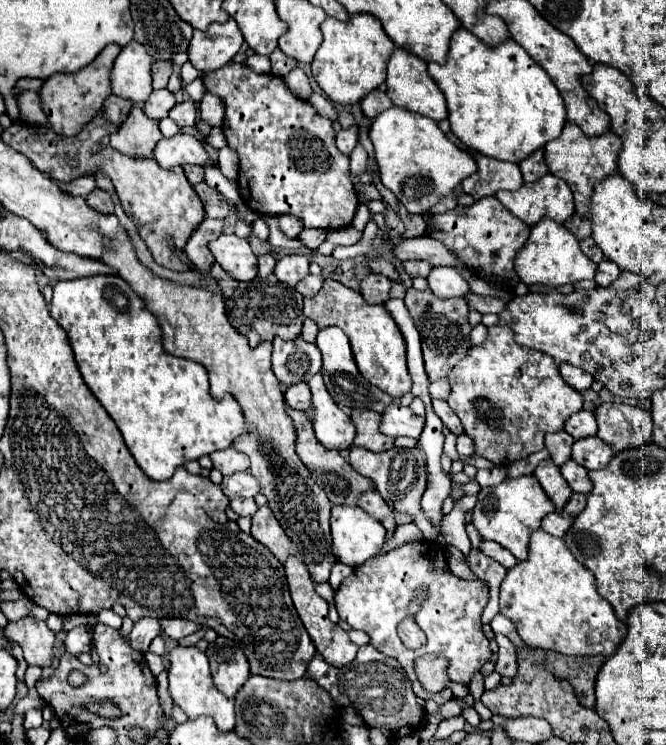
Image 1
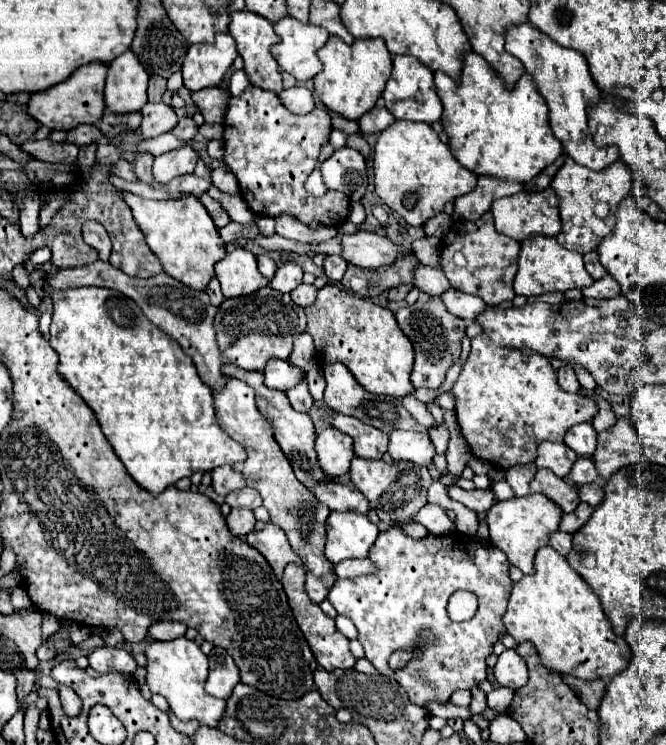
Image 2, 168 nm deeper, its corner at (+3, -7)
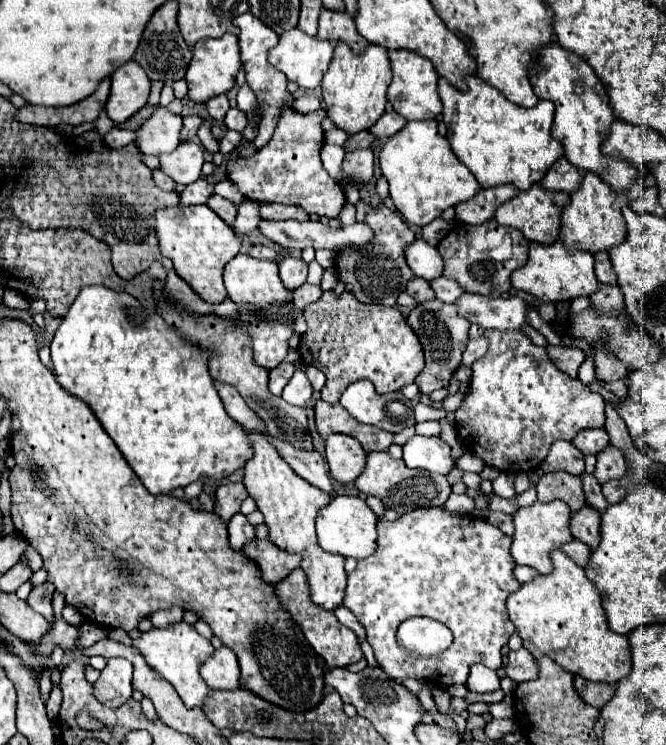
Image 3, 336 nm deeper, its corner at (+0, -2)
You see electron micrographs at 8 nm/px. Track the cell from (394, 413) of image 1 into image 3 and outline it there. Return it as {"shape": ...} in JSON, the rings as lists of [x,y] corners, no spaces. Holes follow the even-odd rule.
{"shape":[[[413,435],[403,445],[403,461],[411,469],[425,469],[445,475],[455,465],[449,457],[449,451],[449,445],[441,437]]]}

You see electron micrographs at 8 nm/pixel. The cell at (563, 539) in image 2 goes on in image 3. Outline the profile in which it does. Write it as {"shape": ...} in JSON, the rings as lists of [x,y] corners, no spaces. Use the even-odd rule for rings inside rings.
{"shape":[[[571,539],[571,541],[563,543],[563,545],[561,545],[561,551],[567,553],[567,555],[569,555],[577,565],[581,565],[581,567],[587,565],[587,557],[589,557],[589,553],[591,553],[589,545],[585,545],[585,543],[579,541],[579,539]]]}

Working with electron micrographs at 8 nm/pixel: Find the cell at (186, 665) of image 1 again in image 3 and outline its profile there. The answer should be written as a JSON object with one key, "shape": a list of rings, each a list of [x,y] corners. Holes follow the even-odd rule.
{"shape":[[[181,621],[179,625],[171,625],[171,627],[167,627],[167,629],[155,629],[155,627],[153,627],[151,631],[143,633],[139,639],[135,639],[135,641],[133,641],[133,647],[137,647],[137,649],[143,653],[147,665],[149,665],[157,675],[161,675],[165,681],[169,681],[169,683],[175,687],[175,691],[179,693],[179,697],[181,697],[181,701],[183,701],[185,707],[191,709],[191,707],[201,707],[201,705],[205,703],[205,699],[209,697],[209,691],[211,691],[211,689],[209,689],[209,685],[201,679],[199,667],[203,665],[203,661],[205,661],[207,657],[211,657],[211,653],[213,653],[215,649],[213,649],[213,645],[211,645],[209,639],[201,637],[201,635],[195,631],[193,625]]]}

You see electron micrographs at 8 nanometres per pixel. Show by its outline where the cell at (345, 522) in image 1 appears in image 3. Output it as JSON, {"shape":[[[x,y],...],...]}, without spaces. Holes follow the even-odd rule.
{"shape":[[[333,497],[327,507],[323,507],[317,515],[317,537],[319,545],[329,551],[343,557],[353,559],[365,559],[369,557],[377,547],[377,515],[371,511],[371,507],[359,499],[359,497]]]}

